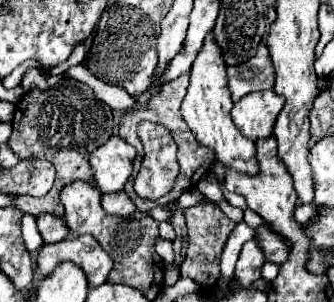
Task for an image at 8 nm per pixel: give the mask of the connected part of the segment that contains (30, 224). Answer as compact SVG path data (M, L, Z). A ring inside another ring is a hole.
M24 213L22 215L22 237L26 241L26 247L28 251L36 251L38 247L44 245L38 229L36 229L36 217L30 215L30 213Z

